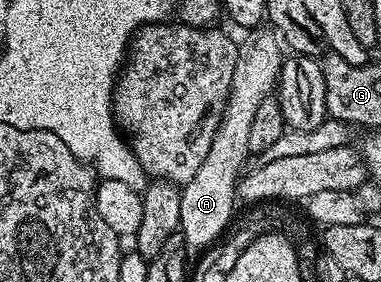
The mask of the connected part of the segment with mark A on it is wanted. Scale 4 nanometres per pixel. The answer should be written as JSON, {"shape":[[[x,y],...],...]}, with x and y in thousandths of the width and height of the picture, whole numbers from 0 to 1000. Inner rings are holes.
{"shape":[[[667,128],[659,142],[633,145],[598,362],[588,376],[567,489],[556,489],[556,518],[546,518],[546,550],[538,553],[525,603],[514,603],[514,631],[475,656],[472,819],[488,862],[491,897],[538,894],[617,777],[614,723],[619,727],[630,613],[638,606],[635,578],[661,553],[651,518],[651,472],[661,465],[672,387],[680,383],[682,362],[693,362],[693,348],[703,348],[722,323],[730,270],[740,259],[745,184],[732,145],[719,128],[717,135]]]}

